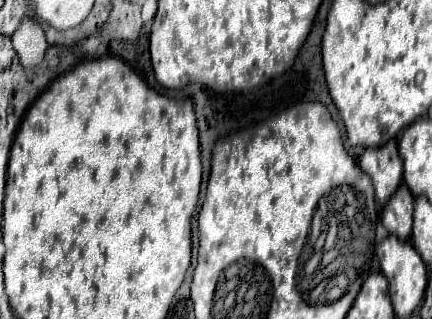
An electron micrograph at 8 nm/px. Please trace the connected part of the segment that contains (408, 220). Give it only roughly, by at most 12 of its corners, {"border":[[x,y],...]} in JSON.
{"border":[[402,184],[380,218],[400,240],[412,236],[414,196]]}

